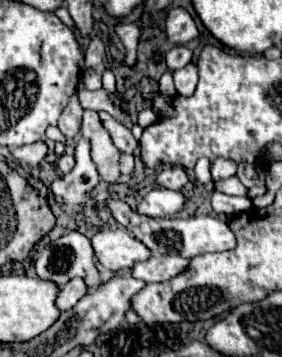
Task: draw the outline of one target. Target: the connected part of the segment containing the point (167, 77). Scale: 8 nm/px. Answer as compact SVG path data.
M166 70L166 72L160 76L158 84L160 84L160 94L162 94L162 96L172 96L172 92L176 92L174 80L172 80L172 72L170 72L170 70Z

